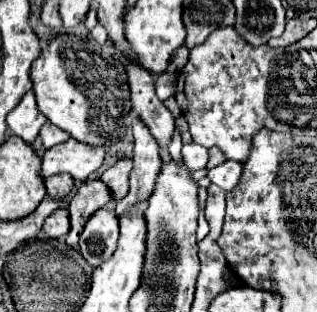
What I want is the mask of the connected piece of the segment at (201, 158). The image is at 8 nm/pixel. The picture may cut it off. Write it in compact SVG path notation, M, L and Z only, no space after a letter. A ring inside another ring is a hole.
M190 142L190 144L184 144L182 146L182 156L184 156L184 164L190 172L196 172L196 170L202 170L206 168L208 164L208 150L196 142Z

